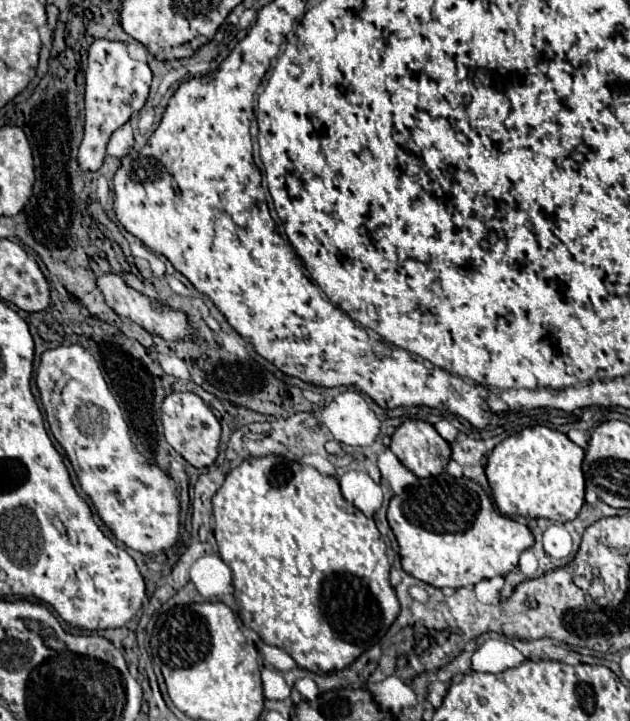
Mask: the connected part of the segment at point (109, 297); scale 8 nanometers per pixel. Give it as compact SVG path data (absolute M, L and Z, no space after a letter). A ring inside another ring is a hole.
M104 275L104 277L98 277L96 283L98 283L98 287L102 289L102 293L104 293L108 305L110 305L116 313L120 313L120 315L132 319L134 323L138 323L138 325L144 327L146 331L156 333L156 335L160 335L160 337L164 337L164 339L168 339L168 341L192 337L192 331L188 329L188 321L186 321L186 315L184 315L184 313L170 311L170 309L162 307L160 303L156 303L154 299L144 297L142 293L134 291L132 287L128 287L118 275Z

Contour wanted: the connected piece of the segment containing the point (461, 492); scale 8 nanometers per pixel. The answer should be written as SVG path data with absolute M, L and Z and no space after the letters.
M442 473L432 479L418 479L414 485L406 487L404 495L394 495L388 505L388 523L400 545L402 569L412 577L442 587L474 587L482 579L492 579L496 575L506 575L518 567L518 557L522 551L534 545L534 535L526 525L500 515L492 505L486 491L472 479L454 479Z

